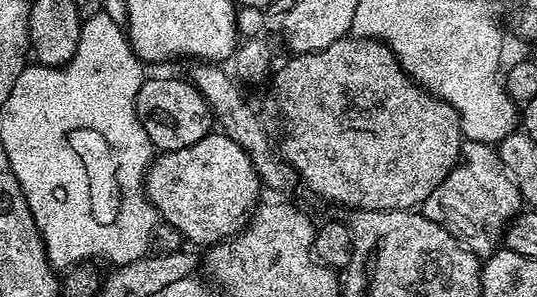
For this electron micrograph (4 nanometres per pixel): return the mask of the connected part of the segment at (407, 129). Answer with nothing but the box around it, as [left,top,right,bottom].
[260,36,462,211]

